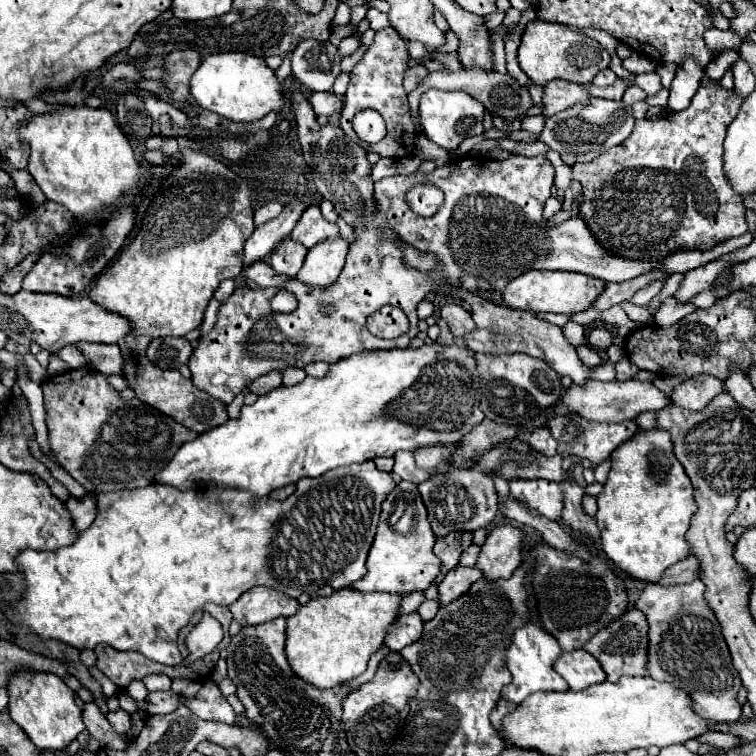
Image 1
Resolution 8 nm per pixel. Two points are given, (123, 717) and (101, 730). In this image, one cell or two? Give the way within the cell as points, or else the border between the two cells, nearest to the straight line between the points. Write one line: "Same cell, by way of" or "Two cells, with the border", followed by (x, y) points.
Two cells, with the border (106, 714), (106, 718), (109, 720), (111, 727), (115, 730), (115, 733), (118, 733), (122, 736), (126, 736)

